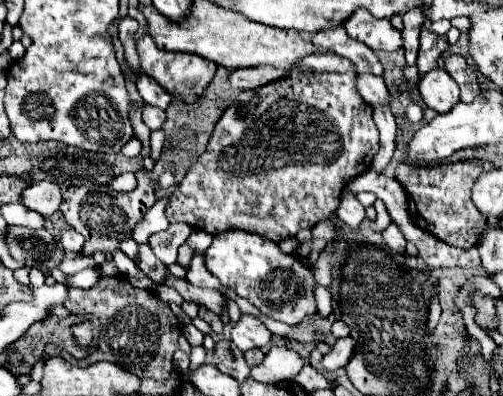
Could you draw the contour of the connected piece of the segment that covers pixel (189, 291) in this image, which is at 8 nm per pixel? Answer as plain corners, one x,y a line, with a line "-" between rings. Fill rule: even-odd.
168,277
166,279
166,285
174,287
184,299
188,301
194,301
196,305
202,305
206,309
212,309
216,315
220,315
224,311
224,297
220,295
220,291
214,291
214,289
202,289
202,287
194,287
190,285
186,279
176,279
176,277

